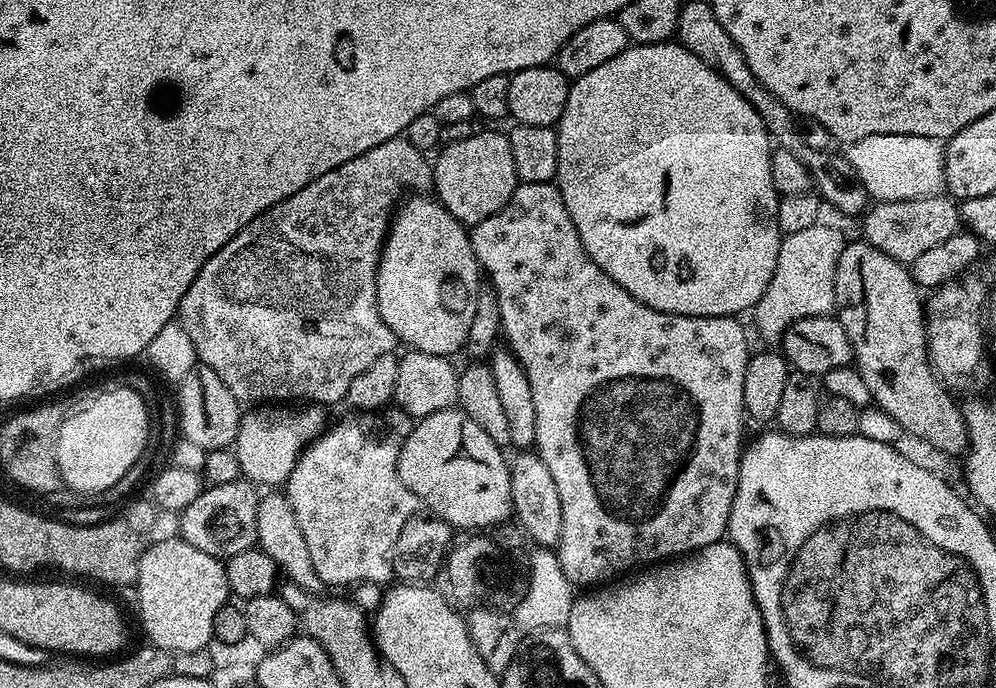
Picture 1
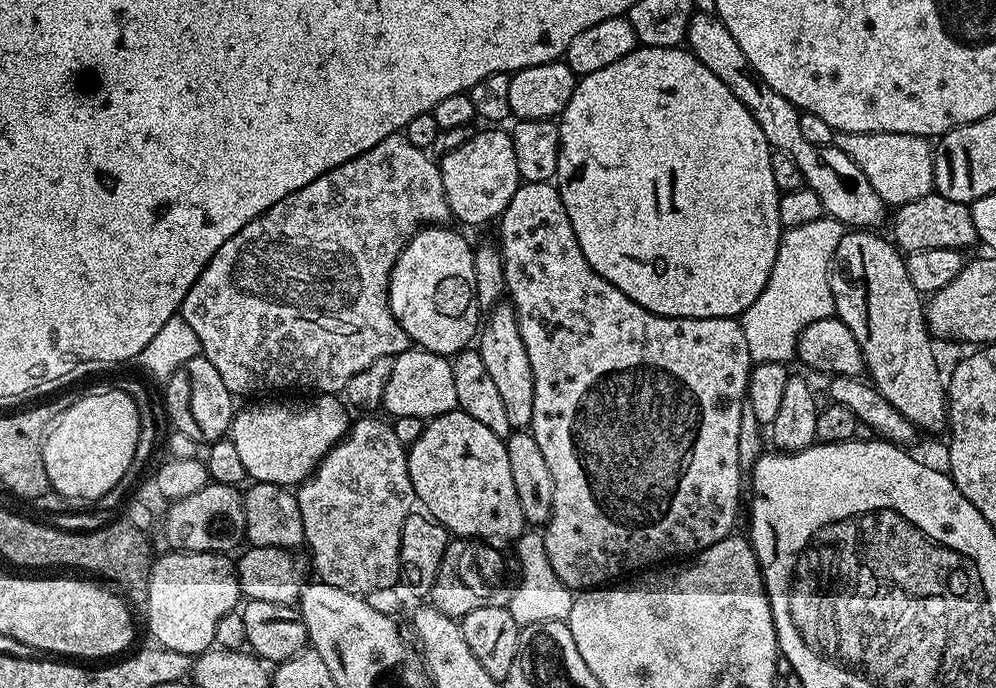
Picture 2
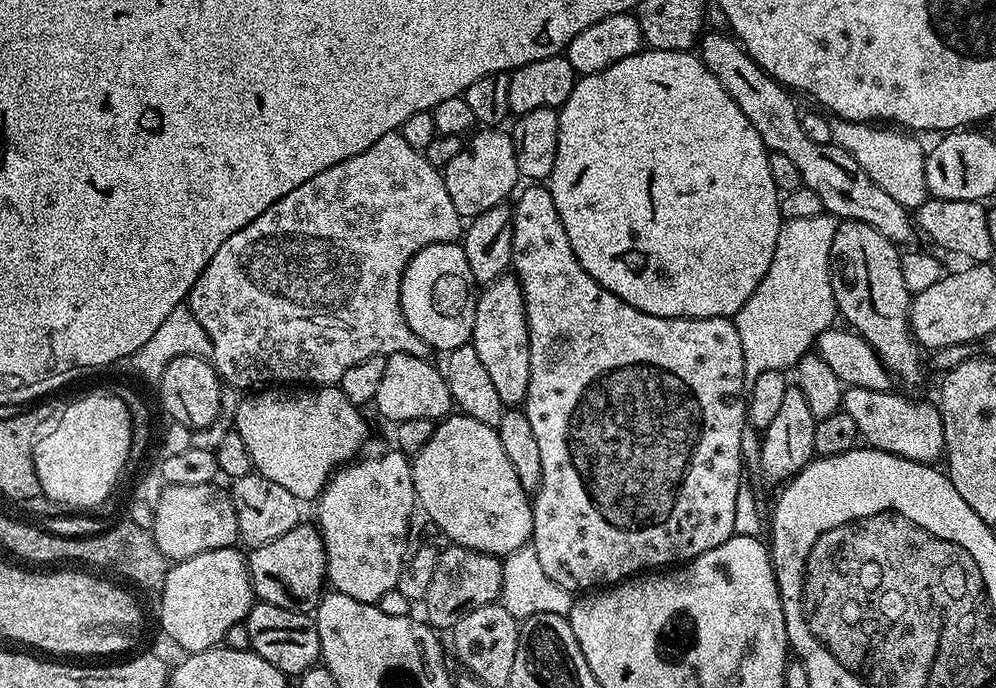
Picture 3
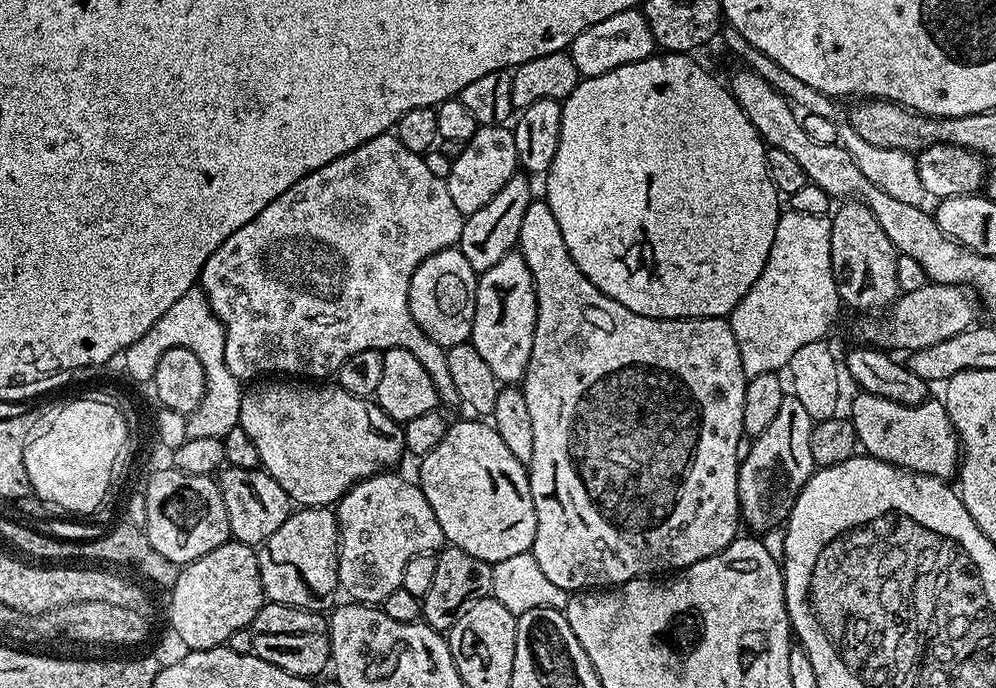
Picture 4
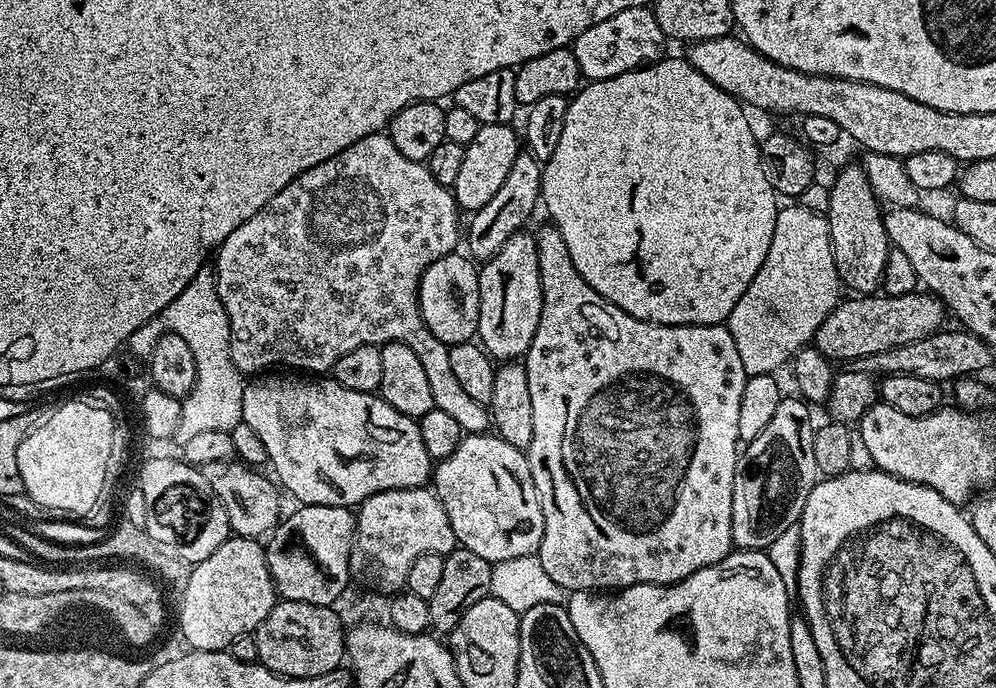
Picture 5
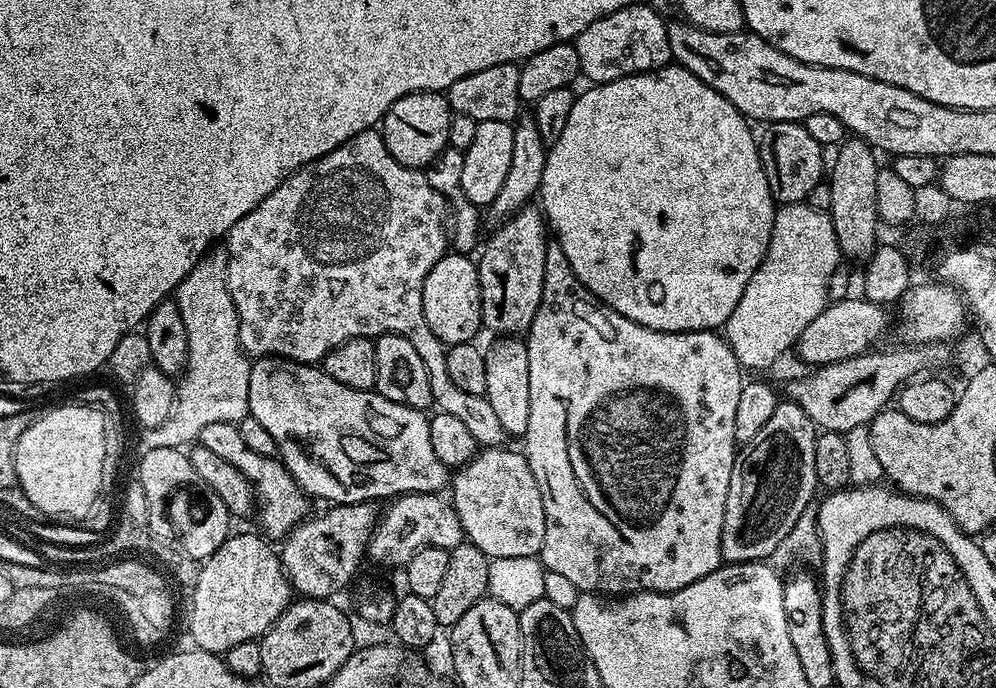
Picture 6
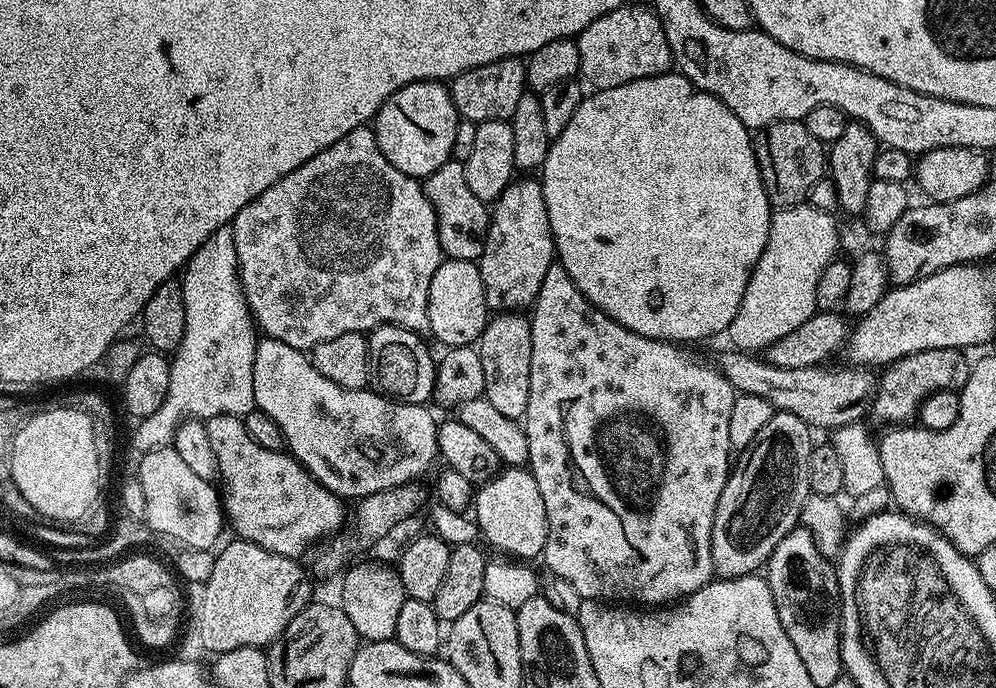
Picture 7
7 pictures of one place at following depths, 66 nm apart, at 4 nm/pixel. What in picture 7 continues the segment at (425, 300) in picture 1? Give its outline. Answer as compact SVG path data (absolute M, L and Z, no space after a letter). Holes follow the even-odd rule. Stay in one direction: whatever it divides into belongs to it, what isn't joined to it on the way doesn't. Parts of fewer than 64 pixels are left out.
M441 259L434 278L430 278L428 317L431 335L437 336L445 349L466 348L479 341L490 319L490 309L477 261Z

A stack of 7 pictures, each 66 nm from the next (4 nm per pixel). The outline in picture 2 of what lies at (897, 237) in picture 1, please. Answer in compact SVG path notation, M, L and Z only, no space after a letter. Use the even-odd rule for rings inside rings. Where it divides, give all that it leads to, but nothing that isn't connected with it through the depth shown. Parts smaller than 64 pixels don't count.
M935 190L929 196L914 198L914 202L899 205L893 212L896 213L890 216L890 239L901 253L911 254L939 248L968 250L972 243L977 243L971 207L962 202L950 202L950 198L942 198Z

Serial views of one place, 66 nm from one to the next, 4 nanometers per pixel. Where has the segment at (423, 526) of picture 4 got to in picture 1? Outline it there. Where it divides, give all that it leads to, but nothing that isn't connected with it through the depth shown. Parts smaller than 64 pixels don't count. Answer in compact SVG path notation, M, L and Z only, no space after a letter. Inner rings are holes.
M353 411L348 415L352 416L344 416L333 424L331 421L305 448L286 482L286 495L298 518L302 538L306 538L310 562L314 562L314 570L318 570L321 585L355 586L366 582L387 585L393 579L394 542L398 542L402 526L406 526L410 517L417 515L418 501L402 478L398 478L400 444L395 436L388 433L383 419L366 412Z

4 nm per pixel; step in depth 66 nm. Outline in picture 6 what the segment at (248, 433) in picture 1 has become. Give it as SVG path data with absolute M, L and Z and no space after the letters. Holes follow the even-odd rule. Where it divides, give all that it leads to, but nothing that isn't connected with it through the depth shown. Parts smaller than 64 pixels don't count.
M283 356L253 359L248 415L258 418L274 437L278 459L300 489L309 497L328 500L324 502L329 505L381 502L410 492L440 494L449 487L450 470L438 462L434 454L429 417L421 409L390 402L390 398L375 390L363 392L342 386L342 382L334 382L323 367L315 364L299 364L297 360L285 360Z

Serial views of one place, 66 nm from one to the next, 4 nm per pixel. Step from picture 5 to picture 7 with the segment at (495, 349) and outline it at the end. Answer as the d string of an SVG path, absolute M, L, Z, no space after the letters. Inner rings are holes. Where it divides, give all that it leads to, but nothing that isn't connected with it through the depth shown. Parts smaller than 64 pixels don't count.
M536 178L513 179L490 208L488 233L478 263L486 302L496 314L531 309L546 270L557 259L550 214L546 214L544 185L539 179L532 179Z

